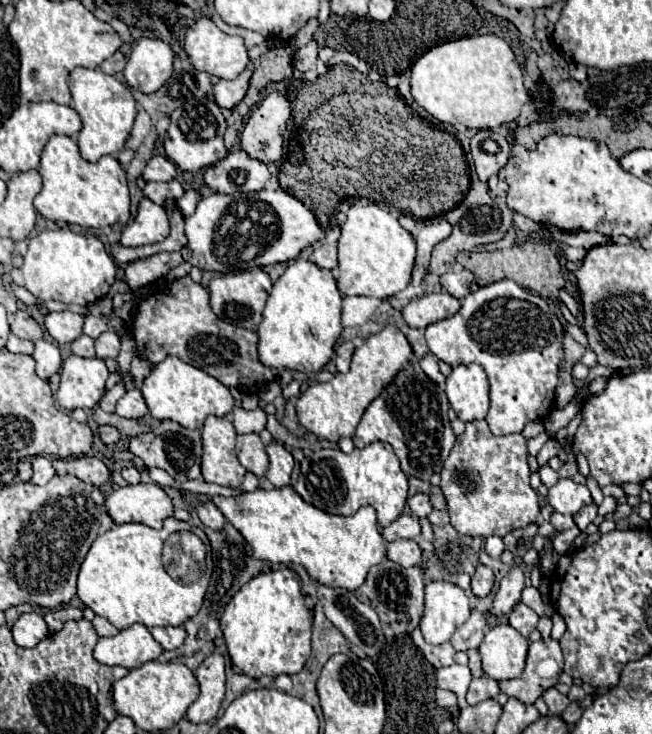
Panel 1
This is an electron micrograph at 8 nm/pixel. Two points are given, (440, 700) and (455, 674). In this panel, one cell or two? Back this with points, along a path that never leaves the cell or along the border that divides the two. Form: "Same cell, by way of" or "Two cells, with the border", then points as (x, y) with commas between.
Two cells, with the border (436, 687), (445, 690), (451, 690), (451, 692), (454, 692), (457, 695), (458, 706), (456, 709)

